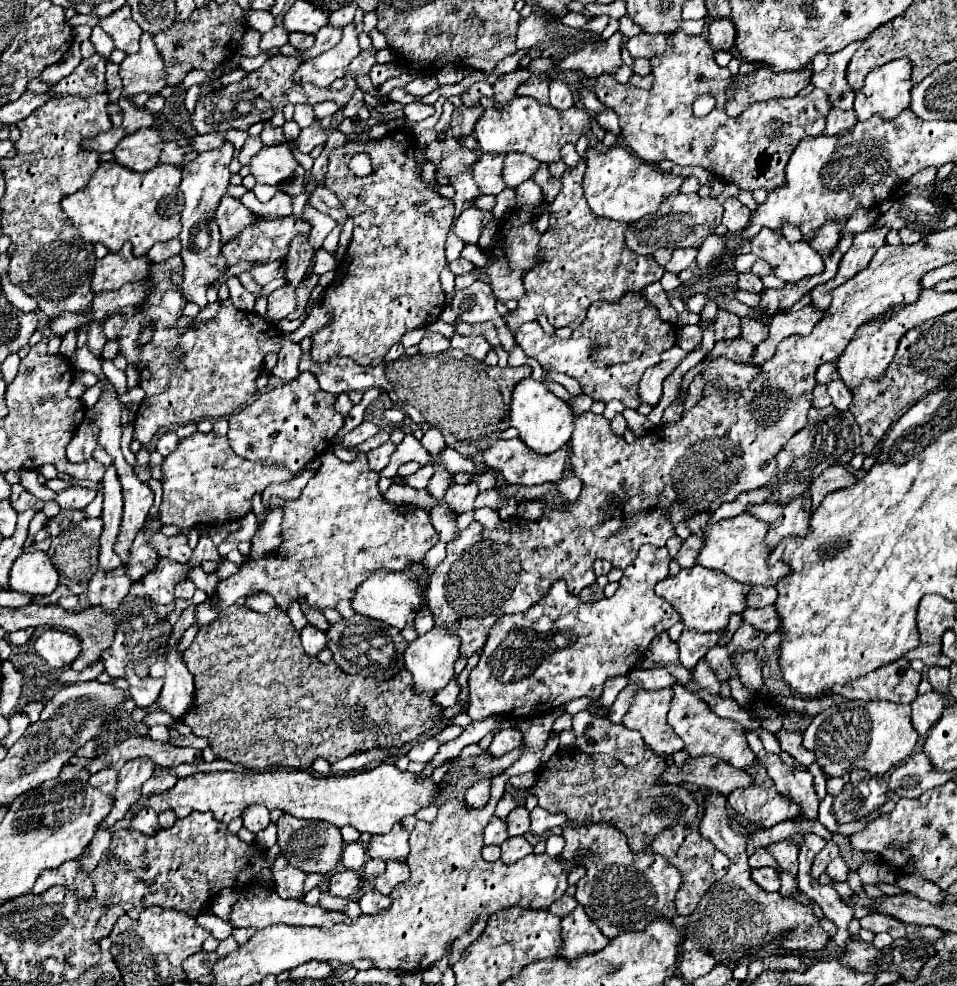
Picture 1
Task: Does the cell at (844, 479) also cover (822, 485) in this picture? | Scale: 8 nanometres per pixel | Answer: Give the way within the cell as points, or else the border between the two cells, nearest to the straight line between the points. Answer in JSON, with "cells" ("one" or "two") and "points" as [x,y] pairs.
{"cells":"one","points":[[833,483]]}

